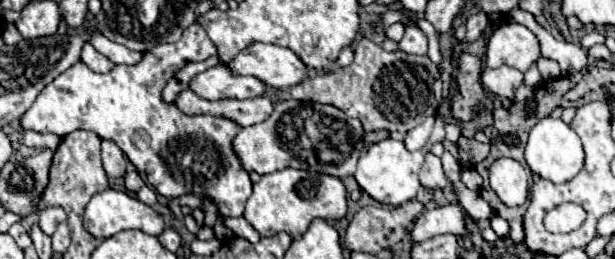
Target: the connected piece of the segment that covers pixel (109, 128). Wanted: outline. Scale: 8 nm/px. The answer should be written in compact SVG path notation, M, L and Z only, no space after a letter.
M193 23L191 27L187 27L185 29L185 33L183 33L183 37L177 41L177 43L169 43L169 45L157 45L155 49L151 49L151 51L147 51L145 55L143 55L143 59L141 59L141 63L137 63L137 65L133 65L133 67L127 67L127 65L117 65L113 71L109 71L109 73L93 73L85 63L77 63L77 65L73 65L73 67L69 67L65 73L61 73L57 79L53 79L45 89L41 89L41 93L37 95L37 101L33 101L33 105L21 115L21 127L27 131L27 129L31 129L31 131L37 131L37 133L55 133L55 135L59 135L59 137L65 137L65 135L69 135L69 133L73 133L73 131L77 131L77 129L89 129L89 131L93 131L93 133L97 133L101 139L109 139L109 141L115 141L121 149L123 149L123 153L129 157L129 161L137 167L137 171L139 171L139 175L157 191L157 193L161 193L161 195L165 195L165 197L179 197L179 195L183 195L183 193L189 193L189 191L193 191L195 195L201 195L201 197L211 197L213 201L217 201L219 203L219 213L221 215L231 215L231 217L241 217L243 215L243 211L245 211L245 201L251 197L251 179L249 179L249 173L247 171L243 171L243 167L239 165L239 161L237 161L237 155L233 153L233 149L231 149L231 141L233 141L233 137L239 133L239 125L235 125L233 121L229 121L229 119L223 119L223 117L213 117L213 115L195 115L195 117L189 117L189 115L185 115L185 113L181 113L179 109L177 109L177 105L175 103L163 103L163 99L161 99L161 89L165 87L165 83L183 67L183 65L187 65L189 61L205 61L205 59L209 59L211 55L217 55L217 45L213 45L213 41L209 39L209 35L205 33L205 29L203 27L199 27L197 23Z

